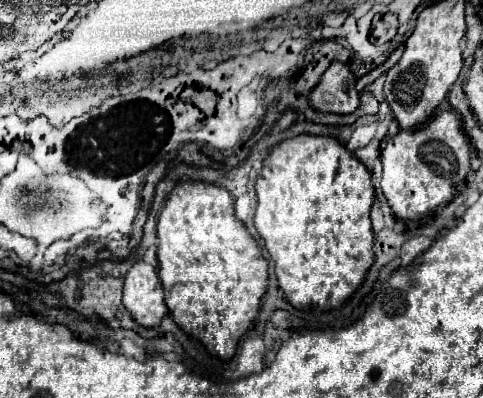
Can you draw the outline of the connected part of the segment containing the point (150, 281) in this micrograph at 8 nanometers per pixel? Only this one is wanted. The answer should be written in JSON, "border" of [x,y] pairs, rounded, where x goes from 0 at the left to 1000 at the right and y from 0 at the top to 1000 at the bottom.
{"border":[[[282,653],[273,663],[265,688],[257,693],[257,769],[294,819],[327,819],[335,794],[348,789],[348,774],[340,759],[340,729],[335,729],[327,683],[315,663],[302,663],[298,653]]]}

